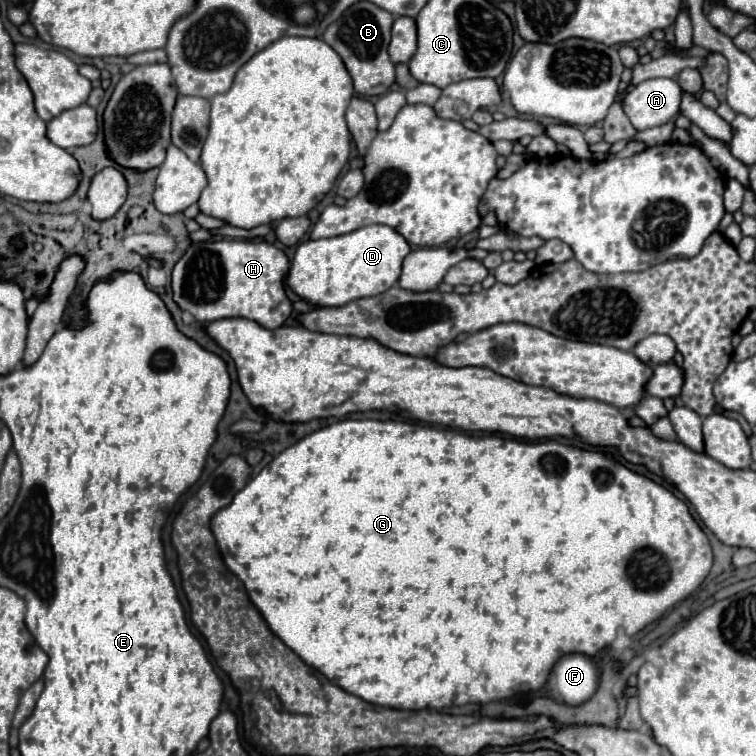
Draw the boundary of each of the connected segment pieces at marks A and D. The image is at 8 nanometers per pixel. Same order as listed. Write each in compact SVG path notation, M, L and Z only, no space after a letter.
M651 78L637 84L625 98L623 110L637 130L667 124L679 112L681 86L671 78Z
M383 224L365 226L335 238L305 240L295 252L287 284L313 308L345 306L351 300L389 290L397 282L401 274L401 262L409 252L411 248L405 238Z

